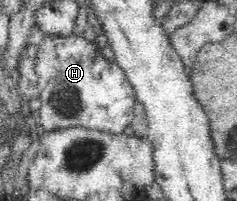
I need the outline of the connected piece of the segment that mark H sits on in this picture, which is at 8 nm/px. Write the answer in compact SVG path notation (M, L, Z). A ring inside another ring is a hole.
M44 35L34 69L42 102L34 120L45 131L81 126L120 134L131 124L137 104L134 88L117 59L107 59L100 51L100 41L90 41L83 35Z

